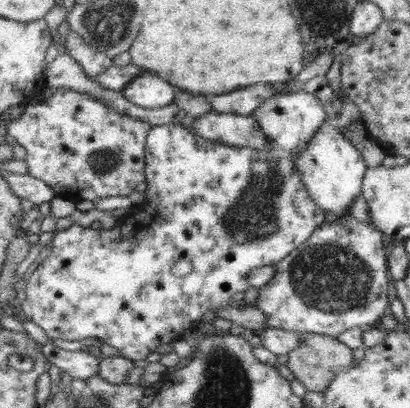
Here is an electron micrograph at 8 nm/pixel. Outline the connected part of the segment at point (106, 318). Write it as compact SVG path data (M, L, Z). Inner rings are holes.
M305 91L277 94L275 97L267 99L263 103L263 107L259 107L252 116L259 122L259 126L267 134L267 138L273 142L271 149L257 150L249 149L249 147L231 147L208 141L193 135L182 124L153 126L148 136L147 153L144 155L147 164L144 173L147 187L142 204L133 207L125 220L122 222L117 220L110 230L93 231L90 226L81 227L81 225L73 223L68 228L55 233L49 243L49 251L41 257L37 268L30 273L30 277L26 281L26 298L20 305L25 319L31 320L41 327L52 341L59 337L65 341L79 342L81 339L95 337L103 344L115 348L121 355L138 360L147 359L147 355L155 352L157 347L161 347L161 345L171 344L175 339L182 339L183 331L196 329L207 311L217 313L218 309L223 306L245 305L245 300L243 300L245 299L245 291L251 289L248 282L249 272L263 266L275 266L276 263L283 261L293 250L302 246L327 219L326 212L309 195L302 175L294 165L296 157L307 148L314 135L326 122L328 116L321 101L315 95L307 94ZM183 261L189 261L192 270L187 275L179 277L173 273L173 267L177 267Z

